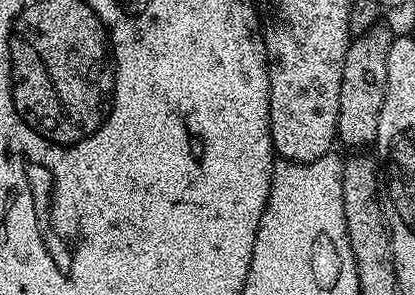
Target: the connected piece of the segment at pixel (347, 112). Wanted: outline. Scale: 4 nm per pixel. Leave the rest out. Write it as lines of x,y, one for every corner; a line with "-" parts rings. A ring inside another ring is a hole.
377,25
366,35
352,37
346,59
342,67
342,83
340,84
340,98
338,99
338,123
336,136
339,144
345,145
348,151
364,151
376,140
378,115
382,111
382,103
386,99
386,55
390,55
390,47
394,40
394,33
384,26

